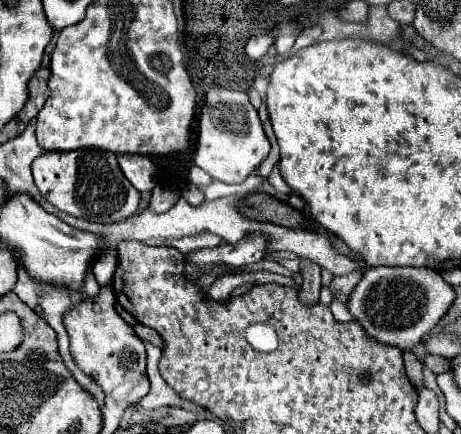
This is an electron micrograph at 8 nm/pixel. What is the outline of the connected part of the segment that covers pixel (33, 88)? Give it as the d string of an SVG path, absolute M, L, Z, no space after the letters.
M42 67L42 69L38 69L38 71L34 73L34 77L30 79L30 83L28 83L28 101L26 101L24 109L16 115L16 121L18 121L20 125L28 125L30 119L36 117L36 113L42 109L44 101L48 99L48 95L50 95L50 89L48 89L48 85L46 85L48 75L50 75L48 69Z

